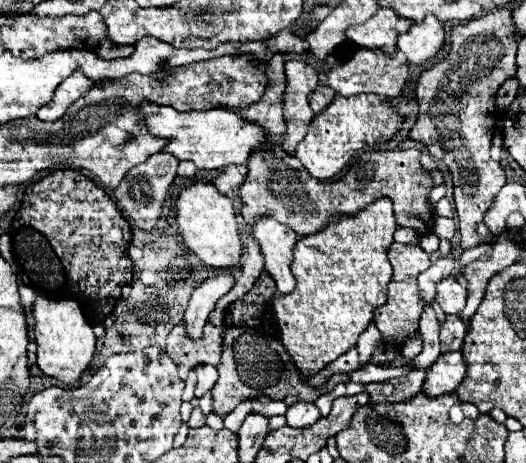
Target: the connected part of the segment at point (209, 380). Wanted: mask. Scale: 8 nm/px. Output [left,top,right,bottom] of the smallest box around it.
[195,365,217,399]

